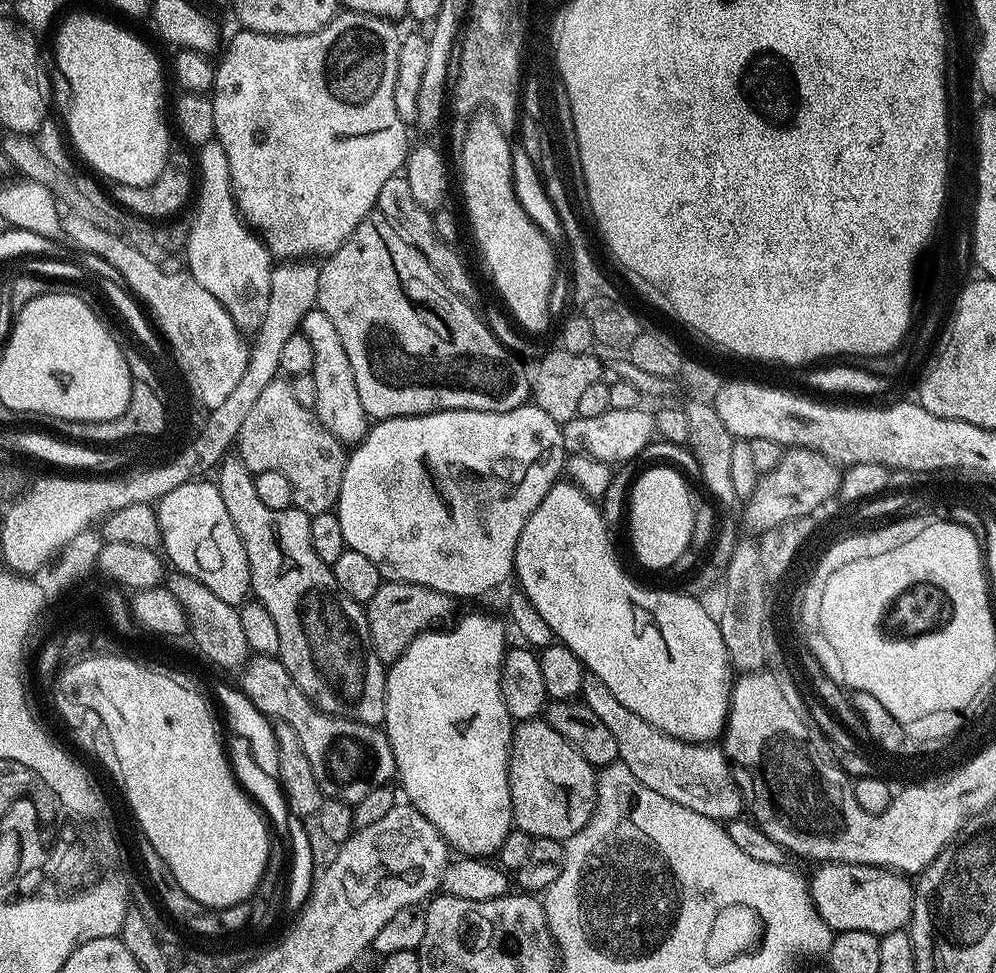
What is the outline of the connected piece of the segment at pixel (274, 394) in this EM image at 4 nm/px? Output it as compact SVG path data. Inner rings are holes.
M277 378L270 382L270 386L266 386L266 390L262 390L262 395L258 398L258 402L254 402L254 406L246 418L244 428L238 437L238 444L239 447L249 448L250 451L256 452L256 460L260 463L261 469L269 468L278 470L278 474L286 474L292 487L294 506L299 512L313 517L335 509L342 490L346 448L334 434L330 434L330 430L322 427L320 417L309 405L307 408L296 397L295 390L287 382L289 383L287 379Z

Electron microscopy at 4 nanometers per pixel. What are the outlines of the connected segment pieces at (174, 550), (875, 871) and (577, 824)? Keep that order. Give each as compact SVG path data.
M211 479L191 480L166 494L155 505L160 523L162 548L168 551L173 569L200 580L224 602L240 606L252 592L252 571L248 565L246 546L222 502L222 494Z
M824 862L810 876L812 901L821 918L835 933L866 930L883 938L891 932L907 929L912 911L918 908L918 892L907 875L891 868L869 864L834 864Z
M547 719L522 720L512 734L512 754L508 765L512 815L515 827L526 830L534 838L550 838L561 842L588 825L596 811L596 777L593 765L558 730L549 726Z

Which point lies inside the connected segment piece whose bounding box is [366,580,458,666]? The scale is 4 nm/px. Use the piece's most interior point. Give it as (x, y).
(399, 612)

